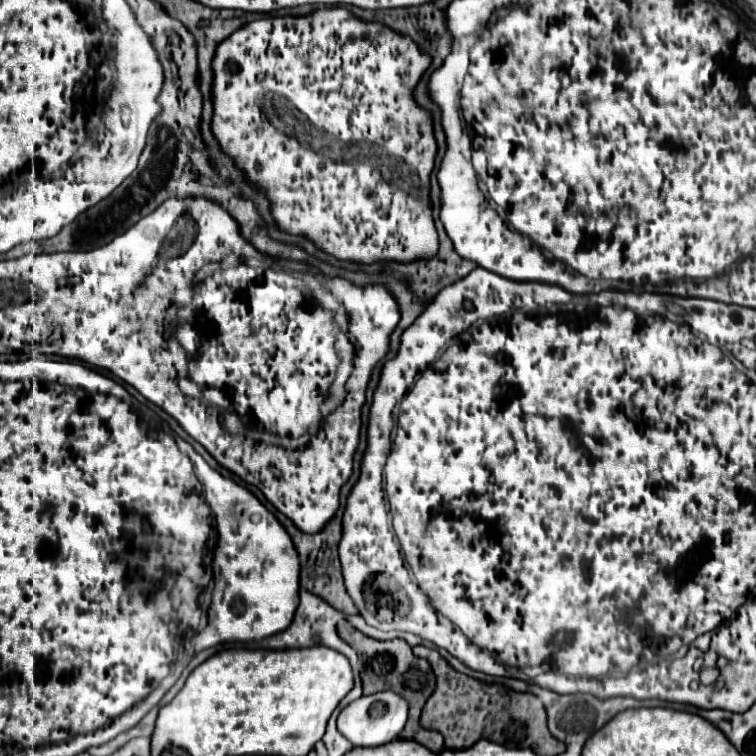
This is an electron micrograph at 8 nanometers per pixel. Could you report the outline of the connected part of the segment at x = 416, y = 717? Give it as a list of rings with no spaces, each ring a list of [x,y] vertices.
[[[346,619],[338,621],[336,625],[336,631],[338,635],[358,653],[360,657],[360,663],[362,663],[362,673],[360,673],[360,679],[362,679],[362,691],[364,695],[372,695],[372,693],[378,693],[378,691],[392,691],[396,695],[400,695],[402,699],[408,701],[408,723],[404,727],[404,731],[400,733],[402,739],[412,739],[412,741],[418,741],[422,745],[426,745],[430,751],[438,753],[440,749],[444,749],[444,741],[438,733],[434,731],[424,731],[420,727],[420,711],[426,703],[426,699],[432,695],[434,687],[436,687],[436,679],[434,679],[434,673],[432,673],[432,667],[426,659],[420,659],[412,653],[410,645],[404,641],[404,639],[392,639],[392,641],[376,641],[376,639],[370,639],[366,637],[364,633],[360,633],[358,629],[354,629]]]

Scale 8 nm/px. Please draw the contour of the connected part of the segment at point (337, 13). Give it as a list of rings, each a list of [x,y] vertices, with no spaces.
[[[320,7],[314,13],[302,17],[268,17],[242,25],[228,39],[218,43],[214,59],[212,59],[212,135],[216,137],[220,151],[228,155],[236,169],[246,175],[246,181],[264,189],[266,199],[270,201],[270,213],[278,225],[278,229],[290,235],[304,235],[310,239],[320,251],[332,255],[338,261],[352,263],[378,263],[378,261],[396,261],[396,263],[412,263],[418,259],[432,259],[438,253],[438,233],[434,227],[432,205],[430,205],[430,173],[434,167],[434,157],[438,151],[432,127],[432,113],[422,109],[414,101],[414,89],[430,67],[430,55],[422,53],[418,43],[410,37],[382,25],[358,19],[346,7]]]

